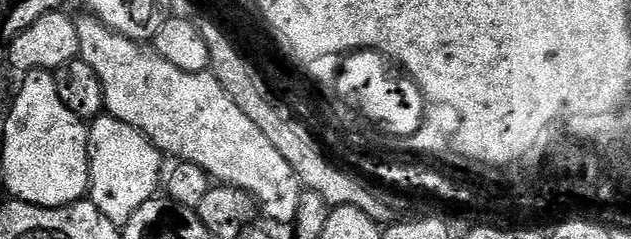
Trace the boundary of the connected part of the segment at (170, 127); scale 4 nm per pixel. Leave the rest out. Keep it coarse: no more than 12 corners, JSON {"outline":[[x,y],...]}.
{"outline":[[76,19],[108,117],[295,223],[295,168],[212,72]]}

